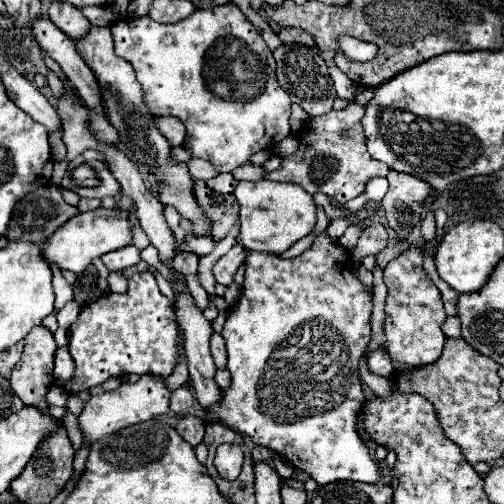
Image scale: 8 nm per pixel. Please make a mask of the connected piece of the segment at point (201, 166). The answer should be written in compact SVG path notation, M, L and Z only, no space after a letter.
M191 158L187 162L189 166L189 172L193 176L194 180L209 180L218 175L217 170L208 161L201 160L201 158Z

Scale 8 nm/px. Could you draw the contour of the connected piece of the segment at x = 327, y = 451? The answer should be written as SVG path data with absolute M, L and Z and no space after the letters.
M321 234L315 238L313 246L309 250L305 250L301 256L293 258L293 260L283 260L275 254L261 254L261 252L247 252L245 256L245 282L243 282L243 290L237 298L237 302L229 308L225 326L223 326L223 338L227 342L227 370L231 372L231 388L221 390L221 402L213 404L211 408L207 408L207 418L209 422L219 422L225 426L231 426L235 432L241 432L245 436L249 436L255 444L265 446L281 456L285 456L291 466L295 470L307 472L319 486L325 486L329 482L339 482L339 480L355 480L355 482L379 482L383 478L381 468L377 464L377 460L371 456L371 452L367 450L365 442L359 438L357 434L357 424L359 424L359 412L361 412L361 404L365 402L365 394L361 390L361 382L359 382L359 358L363 354L363 350L367 348L369 340L371 340L371 326L369 326L369 318L371 318L371 310L373 310L373 302L371 302L371 294L363 288L363 284L351 276L351 258L345 252L345 248L337 242L331 242L327 238L327 234Z

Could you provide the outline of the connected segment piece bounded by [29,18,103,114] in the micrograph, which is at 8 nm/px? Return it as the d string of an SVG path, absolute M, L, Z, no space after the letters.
M39 18L29 24L35 42L41 50L45 50L63 70L67 80L77 90L77 96L85 102L87 108L103 114L99 84L95 82L93 72L87 68L79 52L75 50L75 42L67 38L49 18Z

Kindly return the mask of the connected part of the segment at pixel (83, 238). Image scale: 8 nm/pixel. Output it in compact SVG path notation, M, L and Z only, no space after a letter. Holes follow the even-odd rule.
M119 206L115 208L97 208L93 212L81 212L77 216L73 216L71 220L67 220L67 224L63 224L47 242L47 248L43 250L45 258L49 262L59 264L59 268L67 268L75 274L81 274L91 262L93 258L99 258L111 250L119 250L125 248L133 242L133 224L129 220L129 210L123 210ZM101 210L113 210L113 220L105 216L105 212Z

